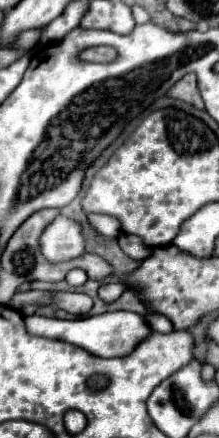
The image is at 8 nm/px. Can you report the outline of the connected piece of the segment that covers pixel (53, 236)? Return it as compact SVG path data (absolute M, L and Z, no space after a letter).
M66 216L54 218L54 222L44 230L42 238L42 254L50 264L60 264L84 254L86 240L82 234L82 226Z

